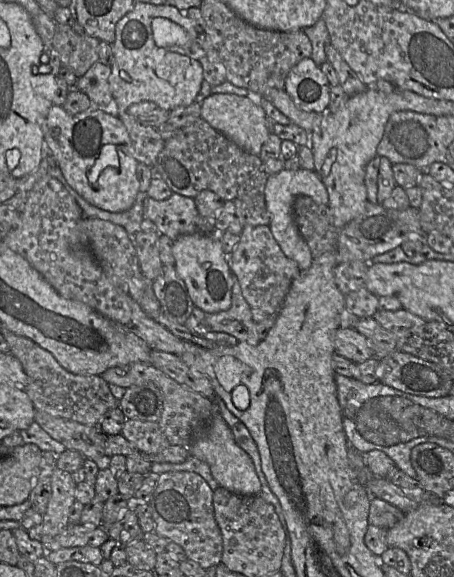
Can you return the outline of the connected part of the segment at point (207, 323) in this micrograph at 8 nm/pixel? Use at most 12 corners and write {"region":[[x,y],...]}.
{"region":[[234,276],[228,310],[208,313],[195,306],[184,325],[197,334],[225,332],[260,343],[251,306]]}

